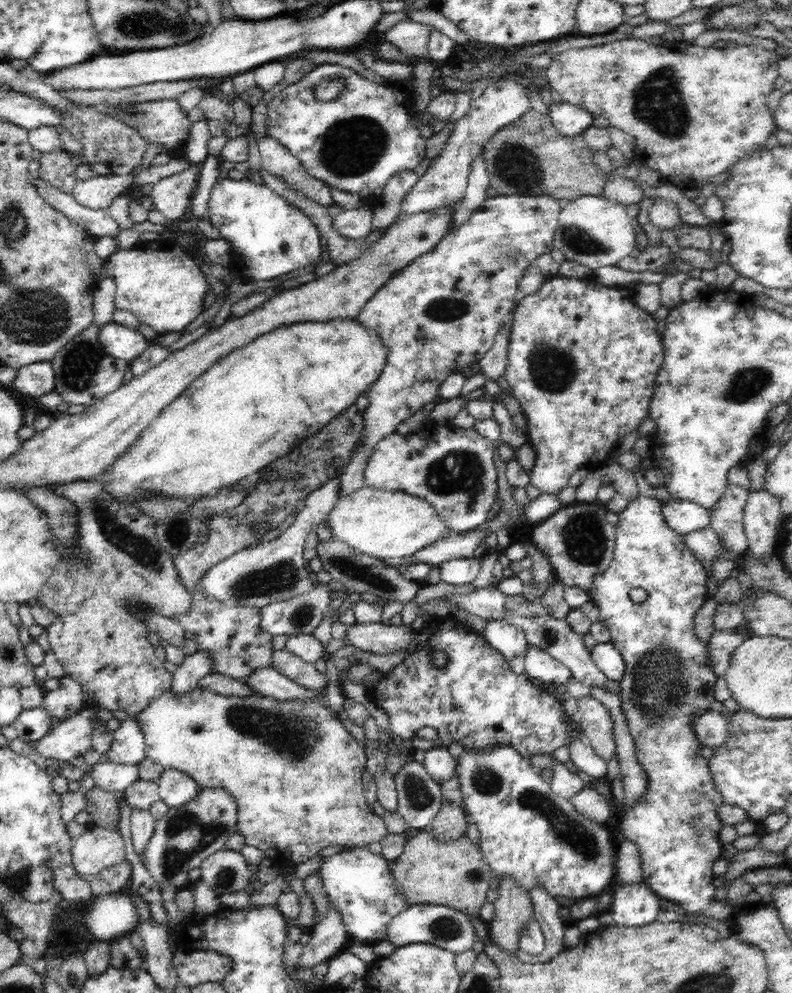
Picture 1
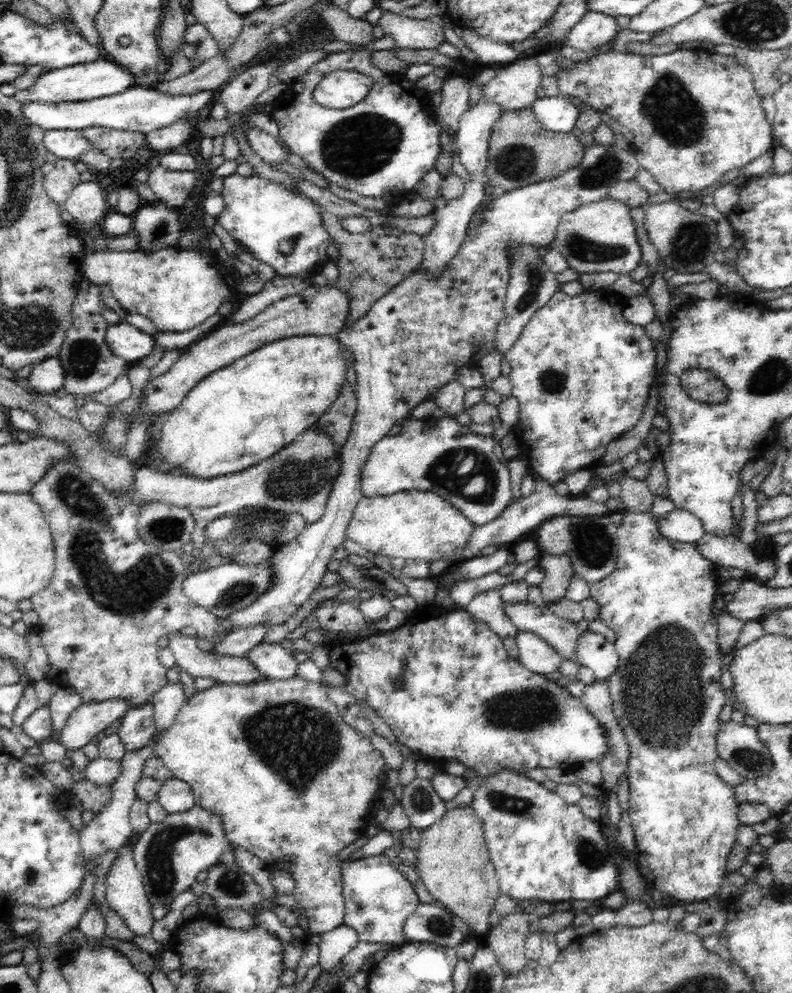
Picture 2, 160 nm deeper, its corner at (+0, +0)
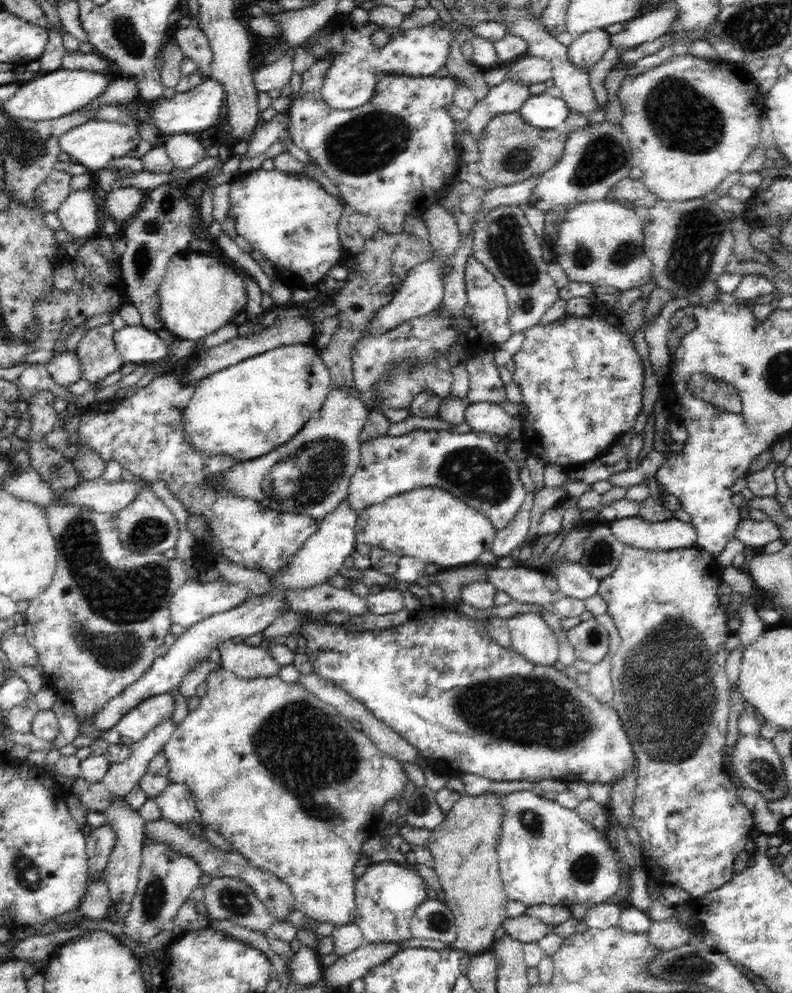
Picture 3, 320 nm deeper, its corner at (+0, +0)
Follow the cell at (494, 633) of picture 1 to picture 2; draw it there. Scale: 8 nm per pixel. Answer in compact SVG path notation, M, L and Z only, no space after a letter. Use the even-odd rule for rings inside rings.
M498 588L486 590L474 596L467 604L466 610L478 620L484 621L502 640L506 636L515 638L518 628L504 613L502 597Z

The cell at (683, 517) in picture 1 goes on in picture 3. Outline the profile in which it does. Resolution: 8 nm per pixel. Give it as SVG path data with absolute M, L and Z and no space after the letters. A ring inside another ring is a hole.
M626 517L608 522L612 535L626 547L644 550L680 550L696 547L698 534L692 523L679 519L650 522Z

